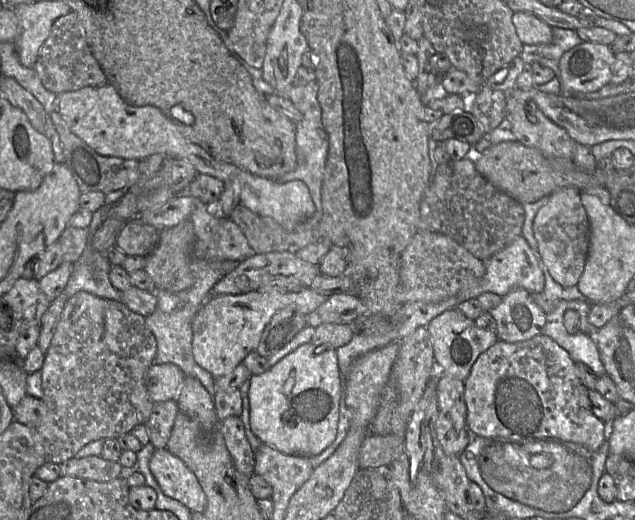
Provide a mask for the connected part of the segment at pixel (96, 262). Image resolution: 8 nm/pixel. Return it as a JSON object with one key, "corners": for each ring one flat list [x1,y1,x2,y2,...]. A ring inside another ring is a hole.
{"corners":[[88,236,88,244,80,259,73,265,71,278,63,290,67,297,62,311,68,299,79,291,122,302,122,293,116,290,109,280,110,269,111,264,106,255,93,250]]}

